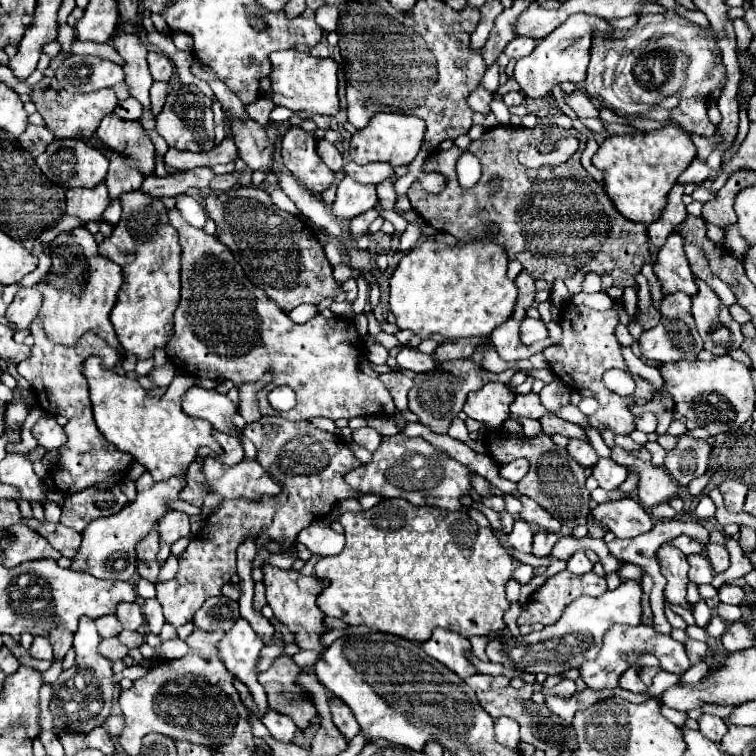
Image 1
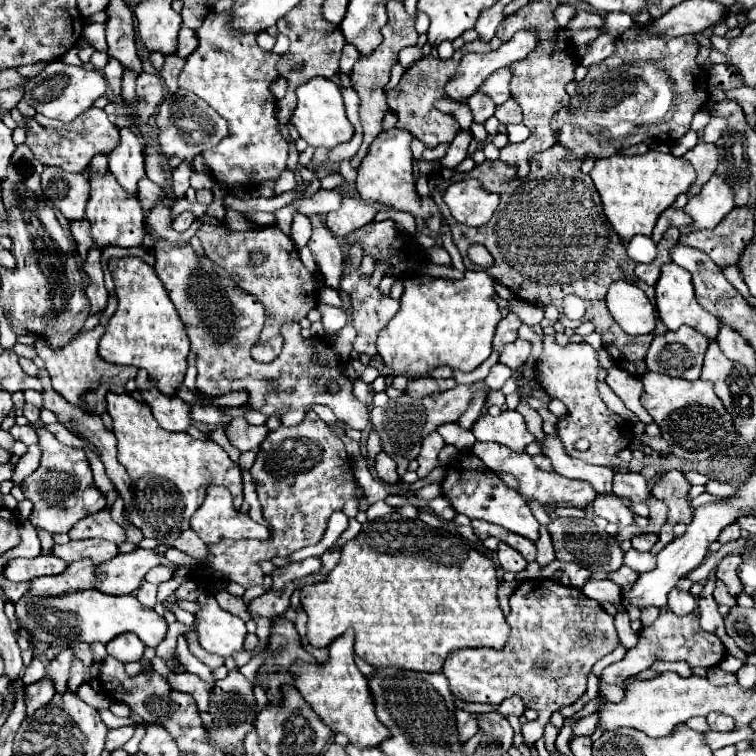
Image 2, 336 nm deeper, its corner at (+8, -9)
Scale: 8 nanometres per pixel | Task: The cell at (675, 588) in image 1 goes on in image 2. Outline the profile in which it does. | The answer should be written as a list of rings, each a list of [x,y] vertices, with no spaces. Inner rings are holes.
[[[663,609],[659,619],[653,625],[643,627],[639,631],[639,643],[633,649],[629,649],[627,655],[621,661],[617,661],[617,663],[613,663],[613,665],[603,669],[601,681],[603,683],[611,683],[611,685],[623,685],[625,679],[635,677],[637,673],[649,669],[659,659],[665,659],[665,661],[687,661],[691,667],[711,669],[723,657],[725,657],[725,647],[723,647],[721,639],[711,635],[711,633],[705,633],[699,627],[699,617],[695,613],[677,617],[669,609]]]

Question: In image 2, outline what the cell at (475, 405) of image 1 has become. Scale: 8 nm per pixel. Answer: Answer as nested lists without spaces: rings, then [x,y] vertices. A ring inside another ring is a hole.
[[[503,411],[501,415],[481,415],[473,425],[473,435],[477,441],[493,441],[509,447],[515,453],[523,453],[535,437],[527,431],[523,417],[517,411]]]

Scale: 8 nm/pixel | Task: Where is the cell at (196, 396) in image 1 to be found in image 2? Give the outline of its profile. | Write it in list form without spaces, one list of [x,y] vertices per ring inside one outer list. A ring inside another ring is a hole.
[[[139,369],[135,377],[137,389],[143,395],[143,401],[151,405],[155,419],[167,429],[167,431],[185,431],[193,421],[189,415],[189,403],[185,403],[179,397],[167,397],[157,391],[157,387],[147,383],[147,371]]]

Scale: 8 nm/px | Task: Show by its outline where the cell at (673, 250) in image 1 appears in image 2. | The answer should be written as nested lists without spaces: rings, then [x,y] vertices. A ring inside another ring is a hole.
[[[667,263],[661,269],[661,277],[655,285],[655,299],[657,299],[657,311],[659,311],[659,319],[665,323],[665,327],[669,331],[677,331],[681,325],[689,325],[693,329],[697,329],[699,333],[707,335],[709,339],[715,339],[719,333],[719,321],[701,309],[701,305],[695,301],[695,293],[693,293],[693,283],[691,283],[691,273],[687,273],[683,267],[675,265],[675,263]]]

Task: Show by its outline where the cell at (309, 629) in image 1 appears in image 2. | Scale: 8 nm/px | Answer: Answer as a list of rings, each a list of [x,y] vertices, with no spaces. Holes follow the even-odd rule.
[[[347,629],[339,639],[329,647],[329,661],[323,665],[303,665],[295,663],[295,687],[319,719],[333,731],[345,733],[349,741],[357,747],[379,747],[383,739],[389,739],[389,729],[377,719],[373,695],[367,683],[367,677],[355,665],[355,635]]]

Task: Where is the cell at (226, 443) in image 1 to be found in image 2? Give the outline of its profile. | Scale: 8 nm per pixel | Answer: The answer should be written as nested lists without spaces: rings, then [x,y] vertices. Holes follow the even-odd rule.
[[[237,417],[227,427],[229,441],[243,453],[243,451],[257,451],[265,441],[269,429],[267,425],[249,425],[245,417]]]

